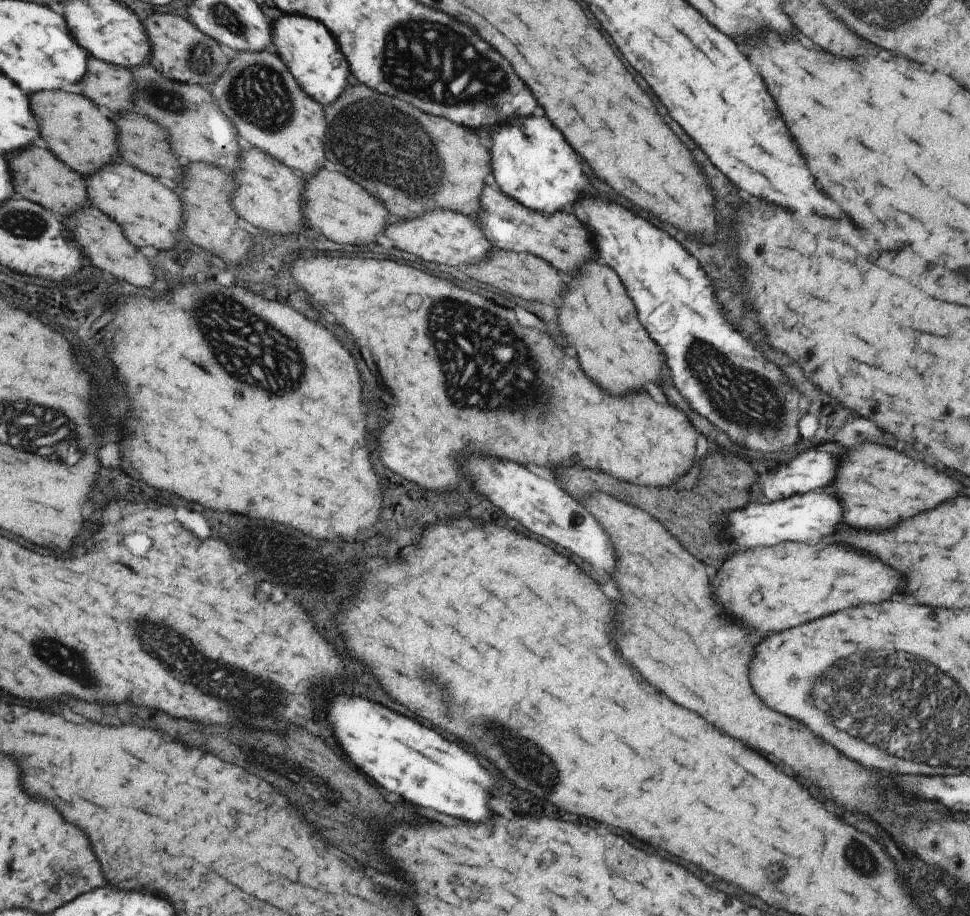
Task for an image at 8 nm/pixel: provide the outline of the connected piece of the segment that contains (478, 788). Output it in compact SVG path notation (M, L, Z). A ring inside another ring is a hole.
M339 696L331 700L327 704L327 722L349 760L383 790L397 794L407 804L431 808L459 820L467 818L473 824L491 816L487 800L497 786L493 776L481 770L481 762L471 750L363 698Z

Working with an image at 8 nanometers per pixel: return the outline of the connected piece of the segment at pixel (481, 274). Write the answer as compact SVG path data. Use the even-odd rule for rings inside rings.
M491 250L485 258L481 258L475 264L465 266L462 270L473 280L491 284L493 288L497 288L501 292L507 292L511 296L519 296L523 300L539 300L539 302L553 300L555 296L559 298L563 288L565 288L565 282L555 272L555 268L551 268L547 262L543 262L541 258L527 252Z

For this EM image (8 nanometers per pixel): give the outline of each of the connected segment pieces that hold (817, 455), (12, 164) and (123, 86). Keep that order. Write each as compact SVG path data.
M807 450L799 456L795 456L787 466L781 466L773 472L773 476L765 476L761 478L759 484L751 486L749 494L755 498L765 498L767 500L781 500L787 498L787 496L793 496L795 494L805 494L809 490L819 490L819 488L825 488L827 484L833 482L835 474L837 474L837 468L839 468L839 456L831 454L831 452L821 452L821 450Z
M29 146L24 150L13 150L13 154L3 154L5 162L9 162L9 174L13 182L13 192L21 199L30 200L46 208L56 217L67 218L75 210L79 210L86 204L87 195L85 194L85 182L80 175L71 172L67 165L59 162L55 156L46 148L39 146Z
M87 54L85 74L79 80L83 96L96 107L105 106L113 114L126 112L134 107L131 104L131 74L129 69L101 62Z

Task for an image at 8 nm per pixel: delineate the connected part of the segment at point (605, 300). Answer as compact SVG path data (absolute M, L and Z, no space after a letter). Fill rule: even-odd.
M597 262L587 264L587 272L577 276L575 286L565 292L557 320L565 338L575 346L585 376L597 386L601 382L601 388L611 396L643 390L645 384L657 384L669 372L661 350L639 326L633 302L625 294L625 288L607 266Z

